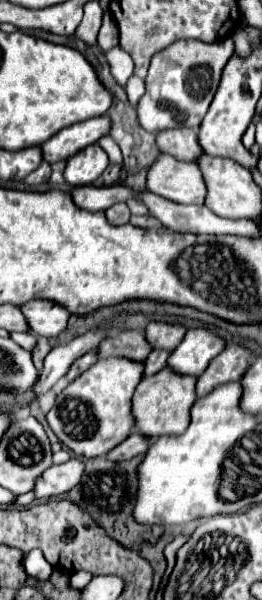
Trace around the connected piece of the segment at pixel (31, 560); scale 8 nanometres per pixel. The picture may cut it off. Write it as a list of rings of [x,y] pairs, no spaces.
[[[30,550],[24,566],[26,566],[26,572],[38,580],[48,580],[52,574],[52,566],[44,560],[44,554],[40,554],[40,550]]]

